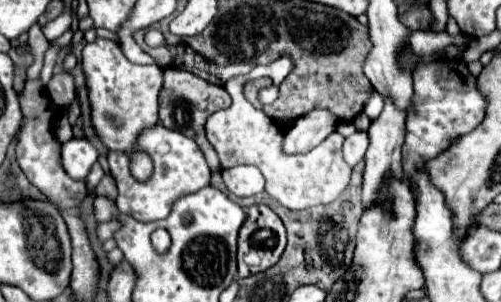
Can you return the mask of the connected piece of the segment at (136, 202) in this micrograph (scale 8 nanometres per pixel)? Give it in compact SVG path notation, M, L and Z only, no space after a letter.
M158 122L150 128L144 128L138 134L136 146L140 152L148 154L154 162L154 172L144 182L140 182L132 176L132 172L130 172L132 156L128 152L108 152L108 164L110 164L110 170L112 170L116 184L118 184L116 206L122 214L128 214L140 222L162 220L170 214L170 208L178 196L198 192L200 188L210 184L210 168L204 160L204 154L200 152L196 142L192 138L184 136L182 132L164 128Z

